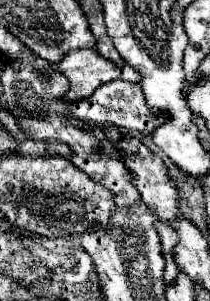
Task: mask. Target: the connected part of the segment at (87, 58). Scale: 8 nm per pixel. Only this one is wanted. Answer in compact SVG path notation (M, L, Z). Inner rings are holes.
M96 48L92 50L72 50L58 64L58 70L70 80L70 90L66 98L82 100L88 98L98 86L112 80L128 80L140 82L142 76L126 62L116 66L108 58L102 58Z

